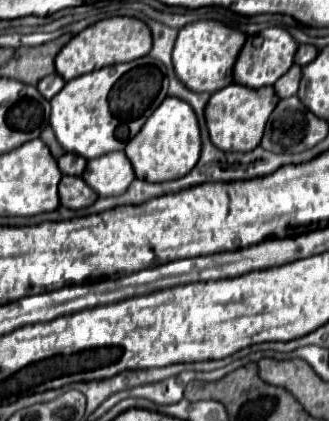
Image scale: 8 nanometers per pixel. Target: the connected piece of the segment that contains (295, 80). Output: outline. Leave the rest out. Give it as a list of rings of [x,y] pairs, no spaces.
[[[294,64],[276,84],[274,84],[274,90],[278,94],[278,98],[288,98],[288,96],[294,96],[298,92],[298,86],[300,86],[300,78],[302,78],[302,68],[298,64]]]

